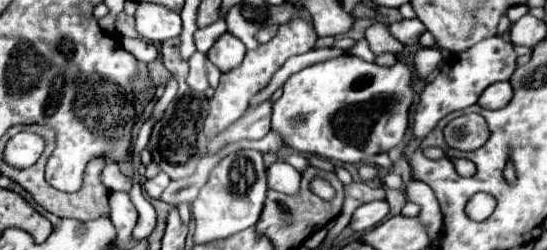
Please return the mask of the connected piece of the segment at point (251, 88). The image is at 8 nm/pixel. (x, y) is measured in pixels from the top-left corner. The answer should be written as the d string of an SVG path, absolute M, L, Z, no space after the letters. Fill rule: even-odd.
M301 16L291 18L287 24L279 26L279 32L273 40L269 40L267 44L261 44L255 50L249 50L245 54L245 60L241 62L241 66L237 66L231 72L221 74L221 82L215 90L215 96L209 100L209 110L207 120L204 122L203 132L207 138L215 138L217 134L221 134L227 126L231 126L231 122L239 120L243 116L243 112L247 110L249 100L269 84L271 76L285 64L285 60L289 56L297 56L297 54L305 54L309 50L313 50L317 42L317 32L313 28L313 24Z

